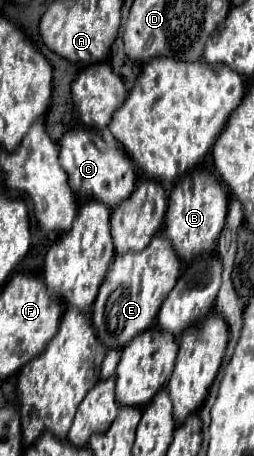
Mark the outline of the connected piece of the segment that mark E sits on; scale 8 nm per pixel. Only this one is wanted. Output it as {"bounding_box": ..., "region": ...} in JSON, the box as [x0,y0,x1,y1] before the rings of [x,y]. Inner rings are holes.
{"bounding_box":[93,235,181,349],"region":[[[155,235],[153,241],[141,251],[131,255],[115,255],[111,271],[101,285],[97,301],[93,305],[93,327],[97,331],[99,341],[107,349],[123,349],[135,335],[151,329],[155,325],[161,303],[175,287],[181,273],[181,261],[173,249],[169,249],[169,241],[163,235]]]}

